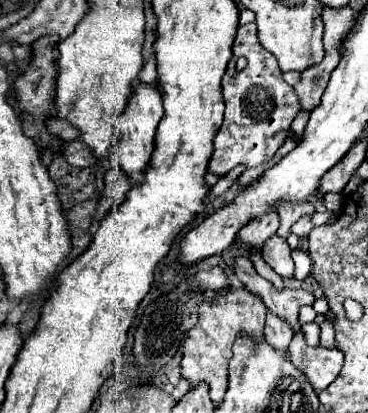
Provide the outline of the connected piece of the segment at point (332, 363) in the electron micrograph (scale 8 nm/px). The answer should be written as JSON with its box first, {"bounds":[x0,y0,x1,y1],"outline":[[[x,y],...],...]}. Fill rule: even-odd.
{"bounds":[289,331,343,391],"outline":[[[295,331],[289,343],[289,355],[293,365],[297,365],[309,379],[309,383],[323,391],[341,371],[343,353],[339,349],[323,349],[323,347],[309,347],[305,343],[303,331]]]}

